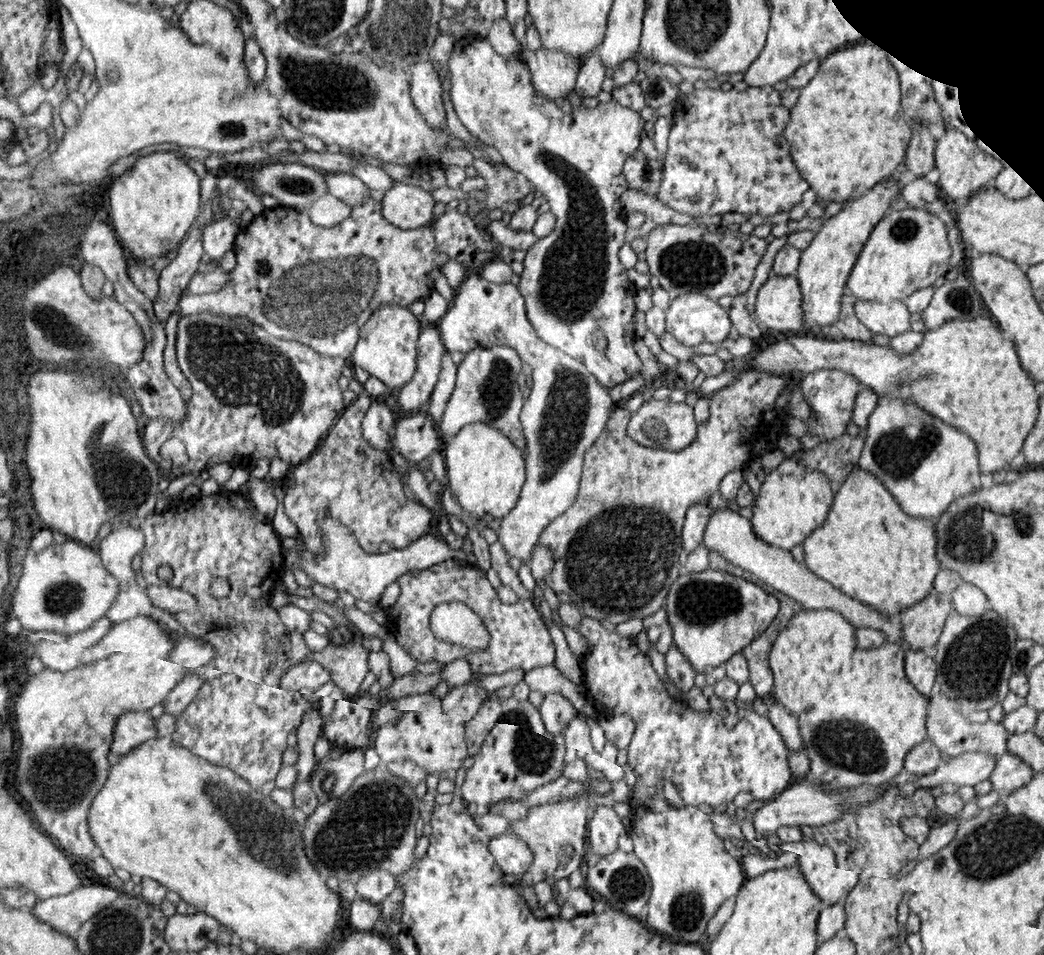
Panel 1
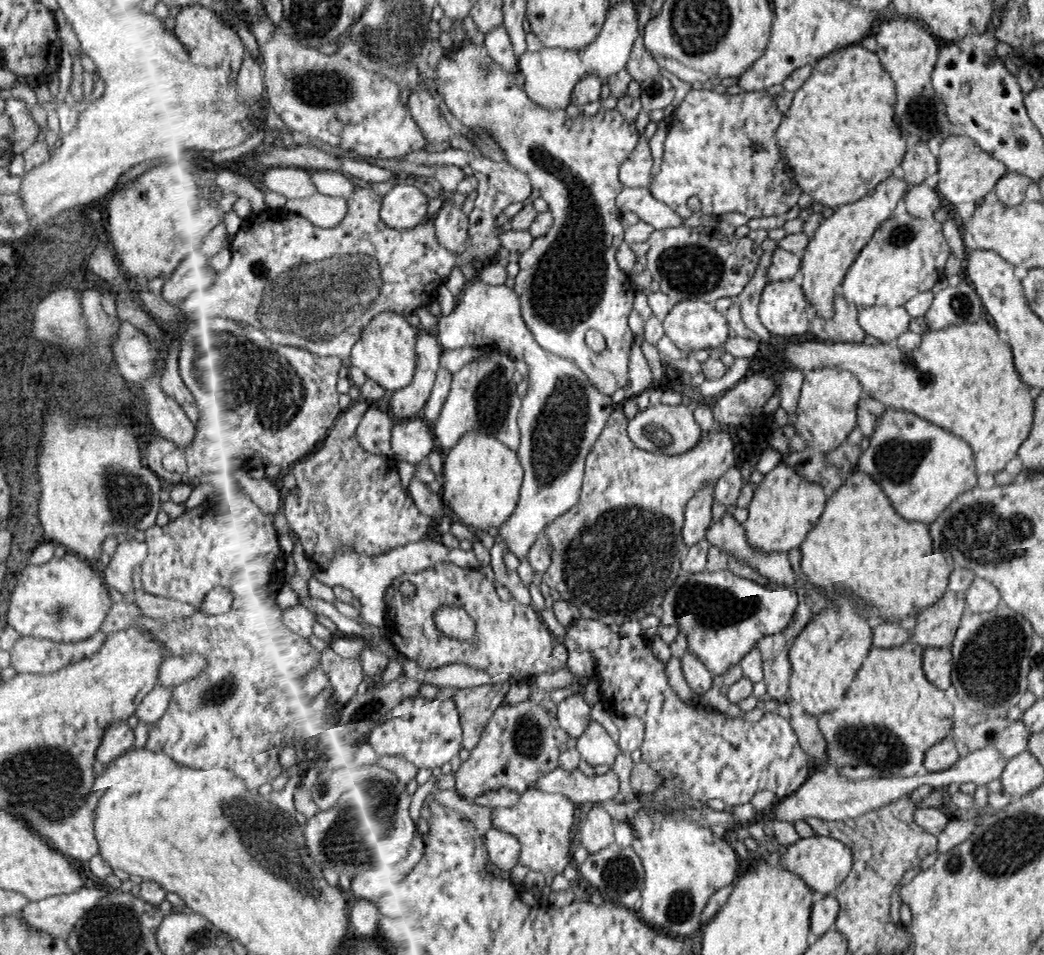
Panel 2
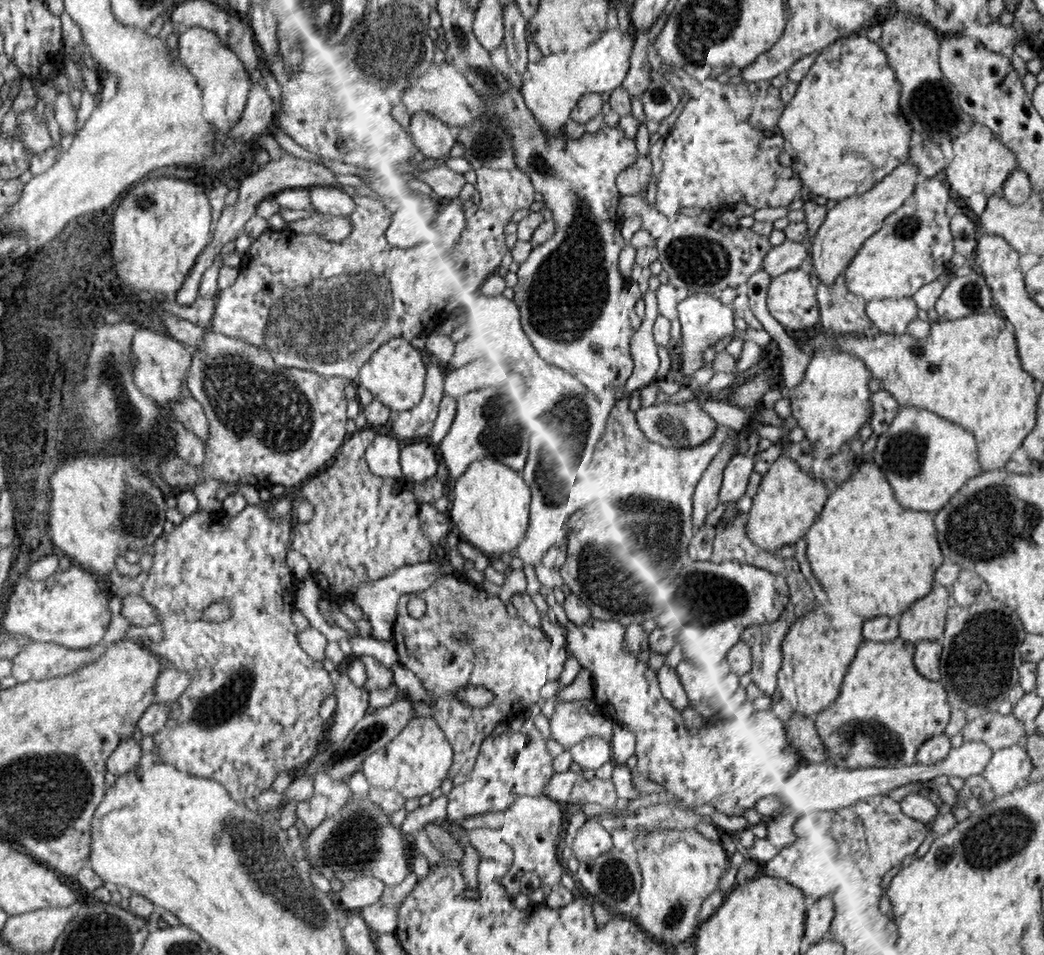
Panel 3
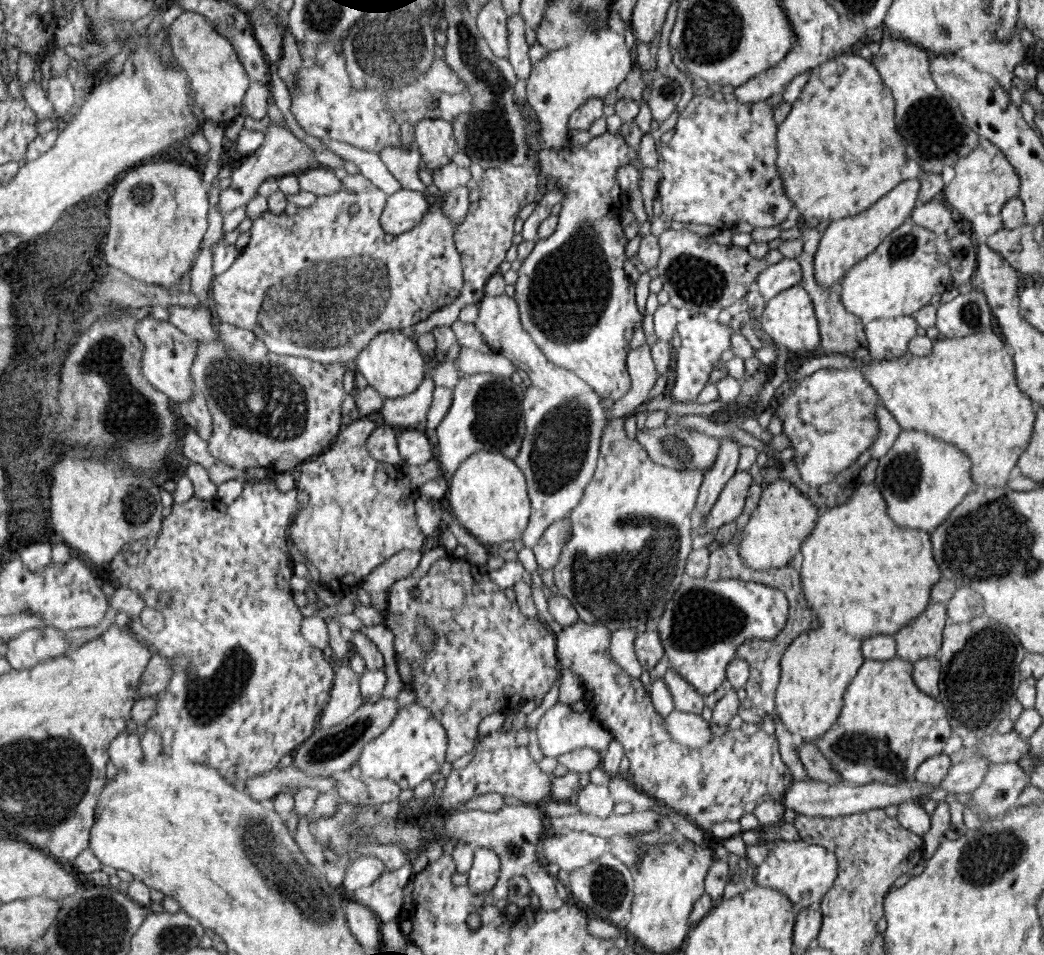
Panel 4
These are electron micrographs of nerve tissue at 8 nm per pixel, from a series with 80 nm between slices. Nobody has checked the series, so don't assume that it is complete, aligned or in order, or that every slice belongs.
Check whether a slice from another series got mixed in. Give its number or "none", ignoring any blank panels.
none

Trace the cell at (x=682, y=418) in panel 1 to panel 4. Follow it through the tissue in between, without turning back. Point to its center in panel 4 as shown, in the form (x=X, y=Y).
(x=683, y=449)

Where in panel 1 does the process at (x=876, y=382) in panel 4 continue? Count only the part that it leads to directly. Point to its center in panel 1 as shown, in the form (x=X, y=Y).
(x=968, y=374)

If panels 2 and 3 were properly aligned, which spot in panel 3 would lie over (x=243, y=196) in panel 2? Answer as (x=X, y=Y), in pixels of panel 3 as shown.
(x=255, y=215)

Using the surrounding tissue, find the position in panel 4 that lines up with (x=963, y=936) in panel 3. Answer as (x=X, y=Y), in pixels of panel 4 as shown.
(x=964, y=952)

